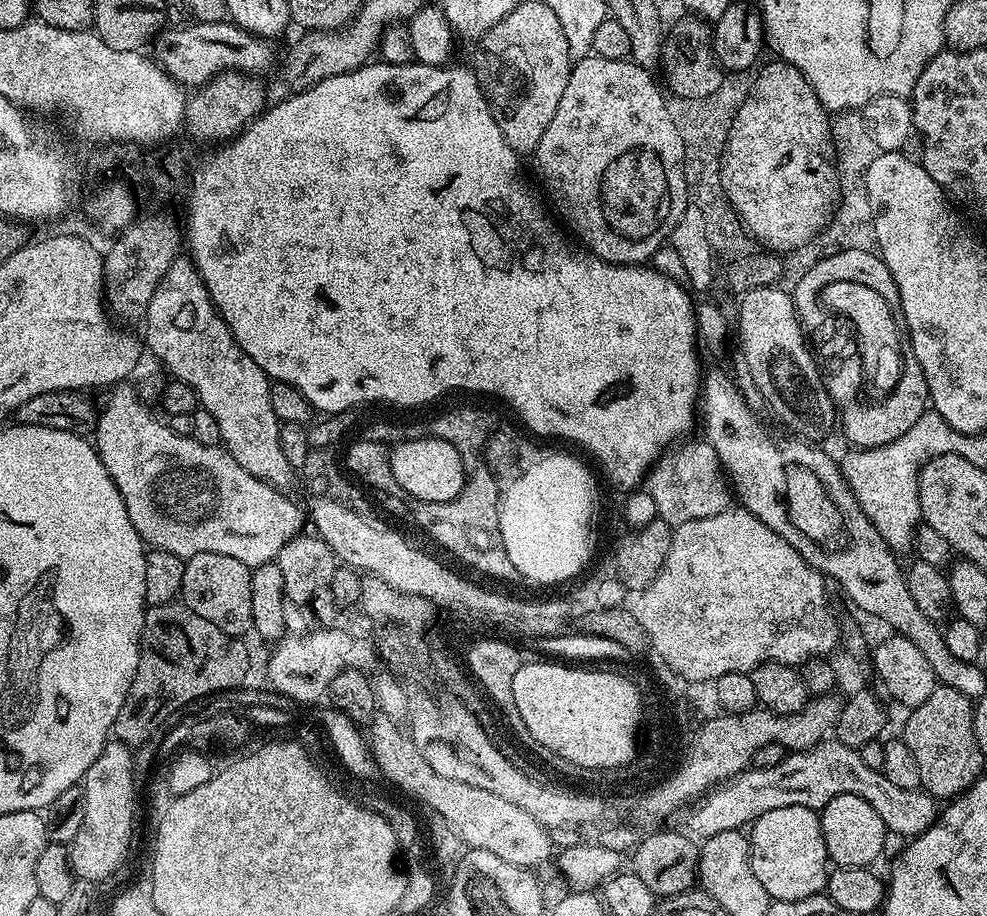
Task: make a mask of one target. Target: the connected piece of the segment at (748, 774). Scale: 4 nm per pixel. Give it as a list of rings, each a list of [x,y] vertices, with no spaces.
[[[825,738],[804,752],[788,752],[784,760],[778,762],[778,766],[749,767],[737,776],[731,776],[725,784],[717,784],[711,792],[704,793],[699,802],[687,809],[688,817],[685,818],[683,827],[693,837],[707,838],[722,834],[722,830],[743,829],[762,814],[778,810],[782,806],[797,804],[822,810],[830,802],[830,798],[838,794],[854,794],[870,802],[870,806],[878,810],[878,818],[882,818],[885,829],[891,835],[893,832],[896,836],[904,836],[903,838],[922,834],[938,815],[937,801],[927,792],[920,788],[902,790],[902,786],[894,786],[894,782],[890,782],[883,771],[870,770],[870,766],[862,762],[857,749],[843,744],[841,740]]]

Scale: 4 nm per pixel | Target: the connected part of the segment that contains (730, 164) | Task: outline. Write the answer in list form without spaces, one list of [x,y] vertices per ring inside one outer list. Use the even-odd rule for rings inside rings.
[[[772,58],[772,61],[761,70],[752,80],[752,88],[748,92],[746,102],[738,110],[738,114],[732,119],[730,134],[726,138],[726,146],[719,155],[720,159],[720,190],[726,197],[727,203],[734,205],[743,213],[744,220],[751,225],[753,232],[760,236],[760,239],[768,241],[776,248],[790,248],[792,245],[800,244],[806,238],[806,234],[813,231],[816,227],[822,229],[828,225],[836,211],[838,203],[838,183],[836,179],[836,166],[834,163],[834,153],[832,150],[832,125],[830,123],[830,113],[827,108],[822,106],[818,94],[806,82],[806,78],[793,64],[786,64],[779,58]]]

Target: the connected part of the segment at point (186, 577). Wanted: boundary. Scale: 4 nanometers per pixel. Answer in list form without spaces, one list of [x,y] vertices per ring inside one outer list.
[[[199,552],[185,559],[180,596],[187,608],[206,618],[206,622],[218,626],[218,630],[244,638],[247,637],[247,632],[253,631],[250,610],[251,577],[252,569],[238,562],[238,558],[230,558],[230,554]]]

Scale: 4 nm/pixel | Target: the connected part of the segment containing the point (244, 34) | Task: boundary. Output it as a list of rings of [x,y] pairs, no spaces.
[[[187,22],[181,28],[169,27],[155,37],[154,59],[167,76],[173,76],[176,83],[188,90],[201,88],[208,84],[219,72],[242,72],[261,74],[276,60],[272,49],[273,41],[256,36],[231,22],[206,22],[197,24]]]

